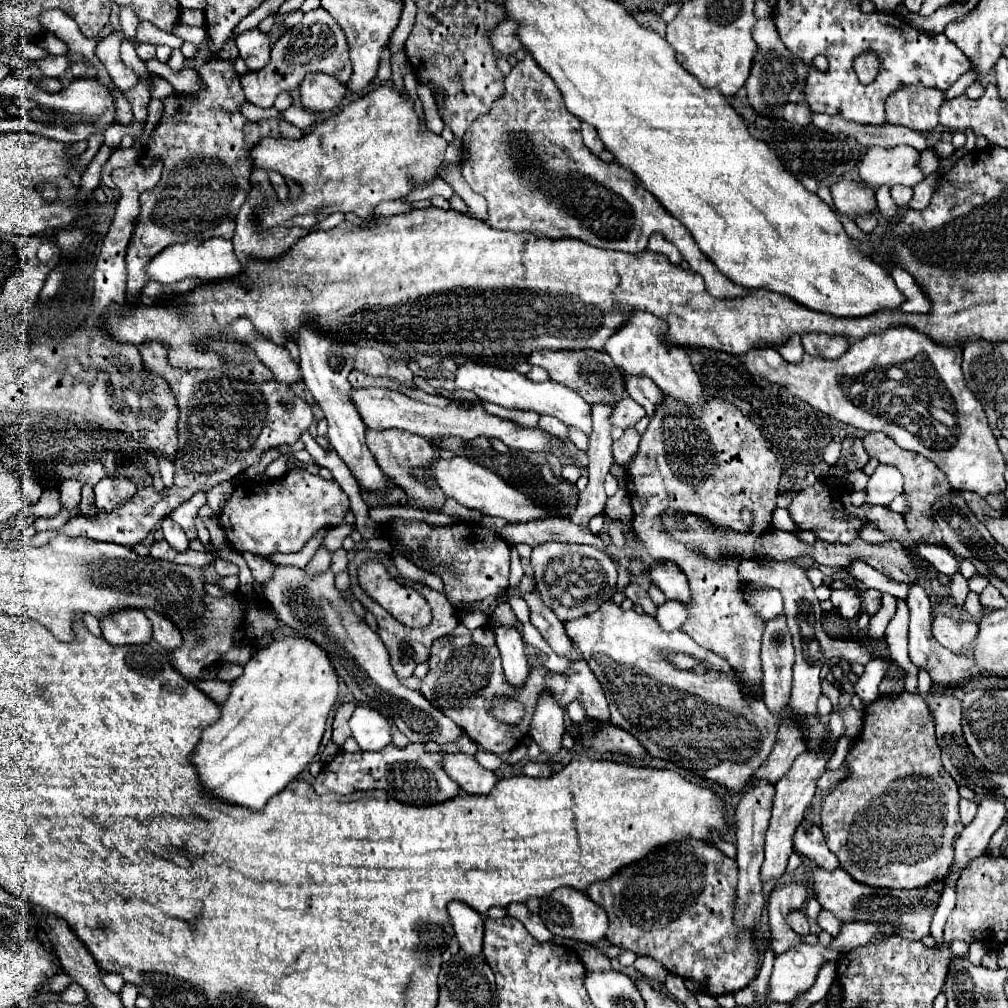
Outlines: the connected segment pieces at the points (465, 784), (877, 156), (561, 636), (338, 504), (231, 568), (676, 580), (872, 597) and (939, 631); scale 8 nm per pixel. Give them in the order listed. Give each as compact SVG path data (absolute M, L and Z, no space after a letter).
M445 754L443 766L447 768L447 774L467 792L467 794L489 794L499 778L485 770L475 756L469 754Z
M873 146L859 164L859 176L871 188L883 184L915 186L925 178L919 168L919 158L921 154L911 146Z
M537 590L525 592L523 600L527 602L529 612L531 612L531 624L541 632L541 636L547 640L547 644L553 648L553 652L559 656L569 656L573 650L573 644L565 634L563 622L553 614L553 610L549 606L543 604L539 592Z
M295 468L279 480L241 480L219 514L219 526L225 530L229 544L237 552L251 552L267 558L275 552L299 552L317 530L337 526L345 518L347 508L349 498L335 480L325 480L321 476L309 474L303 468Z
M217 560L215 562L215 572L219 576L239 576L239 568L229 560Z
M657 562L651 568L649 578L653 584L657 584L665 592L665 596L669 600L689 602L691 592L687 586L687 576L683 574L683 570L679 570L679 566L675 566L671 562Z
M865 590L863 592L863 612L873 616L879 610L879 592L877 590Z
M937 616L931 622L931 632L939 644L957 652L963 646L969 646L977 638L977 622L973 620L955 620L947 616Z

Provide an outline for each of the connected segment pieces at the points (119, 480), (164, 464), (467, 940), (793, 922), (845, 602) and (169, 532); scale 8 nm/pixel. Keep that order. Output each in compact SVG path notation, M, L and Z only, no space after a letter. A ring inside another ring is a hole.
M111 476L95 484L93 490L95 490L95 506L103 510L113 510L115 506L123 504L129 498L129 494L137 490L137 486L125 476Z
M160 458L159 467L165 486L171 486L174 483L174 463L165 458Z
M449 902L447 912L453 922L459 946L467 954L479 954L483 948L483 918L463 902Z
M793 910L791 918L787 918L787 920L789 920L789 926L793 928L795 934L799 934L799 936L807 936L809 934L809 924L807 924L807 918L805 918L803 912Z
M841 588L841 590L831 590L831 602L839 610L843 618L855 618L861 612L861 590L859 588Z
M165 518L163 524L161 524L161 530L163 530L165 540L169 542L169 546L173 546L175 550L181 552L181 550L187 550L187 548L189 548L189 540L187 540L183 528L181 528L179 524L175 524L173 520Z

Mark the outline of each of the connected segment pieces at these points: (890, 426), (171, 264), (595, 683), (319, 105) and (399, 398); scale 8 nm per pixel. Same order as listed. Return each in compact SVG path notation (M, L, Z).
M891 326L877 336L871 334L853 342L849 350L837 360L825 360L805 354L801 362L789 364L781 358L781 354L775 348L749 350L747 354L737 356L737 360L751 374L785 386L791 394L811 404L817 412L831 416L843 424L849 424L857 430L883 432L889 438L893 438L903 450L911 450L915 454L929 458L947 474L953 490L971 490L977 492L981 498L989 494L1001 494L1005 490L1005 458L997 448L997 440L987 424L981 402L965 384L961 372L963 358L959 346L939 344L931 336L911 326Z
M211 238L211 240L195 240L195 242L185 242L185 244L175 244L169 246L167 250L163 250L163 254L159 254L159 258L155 258L155 262L151 262L149 266L149 274L151 280L163 282L163 284L171 284L171 282L179 282L187 276L197 276L197 278L205 278L205 280L233 280L239 276L239 260L233 252L233 244L231 240L223 240L223 238Z
M573 660L567 674L553 672L553 682L545 682L545 690L553 694L561 708L567 708L573 700L577 700L581 702L589 718L609 718L607 700L599 686L599 680L595 678L595 674L591 674L587 662L583 660Z
M307 74L299 86L303 108L313 112L333 110L343 100L345 90L347 88L329 74Z
M353 388L349 392L349 398L357 406L357 412L359 412L365 428L369 428L369 430L399 428L399 430L407 430L411 434L425 436L425 438L461 436L465 440L473 440L477 436L485 436L485 438L499 438L509 448L531 450L531 452L551 448L551 436L549 434L543 434L543 430L539 430L539 428L523 428L521 424L517 424L513 420L503 420L499 416L491 416L481 408L479 400L475 402L475 408L469 408L469 410L465 410L457 404L451 404L447 408L437 408L437 406L415 402L401 392L383 390L383 388L359 388L359 390Z

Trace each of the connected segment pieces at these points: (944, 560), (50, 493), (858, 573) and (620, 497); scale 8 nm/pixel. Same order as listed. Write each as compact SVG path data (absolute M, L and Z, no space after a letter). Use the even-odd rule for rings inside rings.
M923 544L915 548L915 554L921 556L923 560L931 562L931 566L939 572L945 574L949 578L953 578L953 574L959 572L959 560L951 554L951 550L943 548L943 546L935 546L935 544Z
M47 488L37 504L31 506L35 516L53 516L57 514L57 488Z
M855 560L851 566L849 566L849 572L853 574L853 578L863 586L863 588L877 588L879 592L887 592L887 594L893 594L895 598L901 598L905 600L907 594L909 594L909 584L903 584L903 582L895 582L891 576L867 566L865 562L859 562Z
M619 488L617 494L613 494L613 496L607 500L603 514L607 514L611 520L623 520L623 522L631 524L633 512L631 512L631 502L629 502L629 498L627 498L627 490Z

